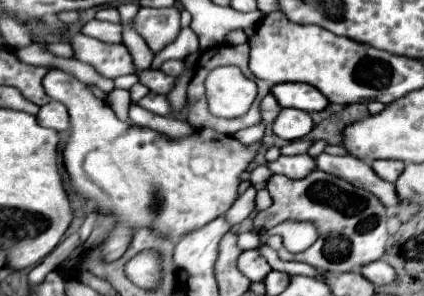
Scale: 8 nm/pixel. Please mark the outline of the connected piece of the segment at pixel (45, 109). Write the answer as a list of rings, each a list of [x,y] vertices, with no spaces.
[[[49,101],[45,105],[41,105],[39,113],[37,113],[37,123],[55,131],[67,131],[69,129],[69,115],[65,105],[57,103],[57,101]]]

